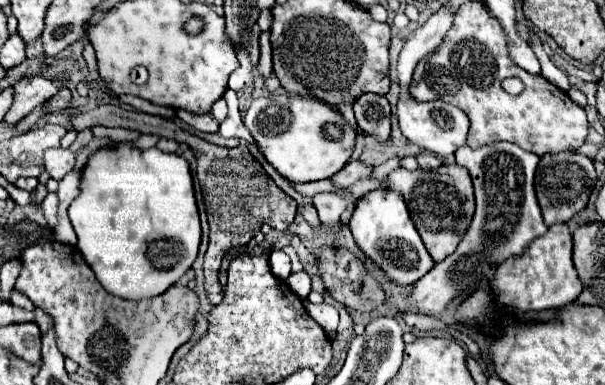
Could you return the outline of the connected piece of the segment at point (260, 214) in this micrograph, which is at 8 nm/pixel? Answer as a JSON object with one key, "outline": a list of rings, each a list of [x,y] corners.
{"outline":[[[190,135],[188,147],[194,151],[198,161],[198,181],[202,187],[206,215],[210,223],[210,245],[204,257],[206,295],[212,305],[218,305],[222,301],[218,269],[228,249],[244,247],[264,223],[278,231],[288,229],[288,225],[294,221],[294,211],[298,209],[298,205],[266,175],[264,167],[252,157],[252,153],[244,145],[226,149]]]}

